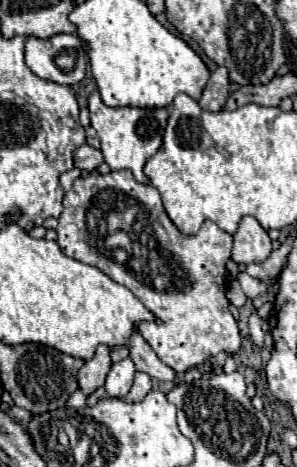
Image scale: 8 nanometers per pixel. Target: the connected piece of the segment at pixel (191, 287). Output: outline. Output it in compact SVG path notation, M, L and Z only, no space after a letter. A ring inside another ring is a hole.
M127 169L111 171L109 175L101 175L97 171L85 175L87 177L79 177L73 183L63 199L65 209L57 219L57 243L61 251L81 263L95 265L113 281L125 285L159 319L157 323L141 323L139 333L153 347L157 357L177 373L185 373L187 369L205 363L209 357L215 357L221 351L227 355L239 353L241 333L225 297L229 281L225 263L231 257L233 235L221 231L213 221L205 221L195 235L183 235L167 217L159 191L151 185L137 183L133 173ZM119 231L127 231L127 239L131 241L127 251L123 247L107 247L107 237Z

